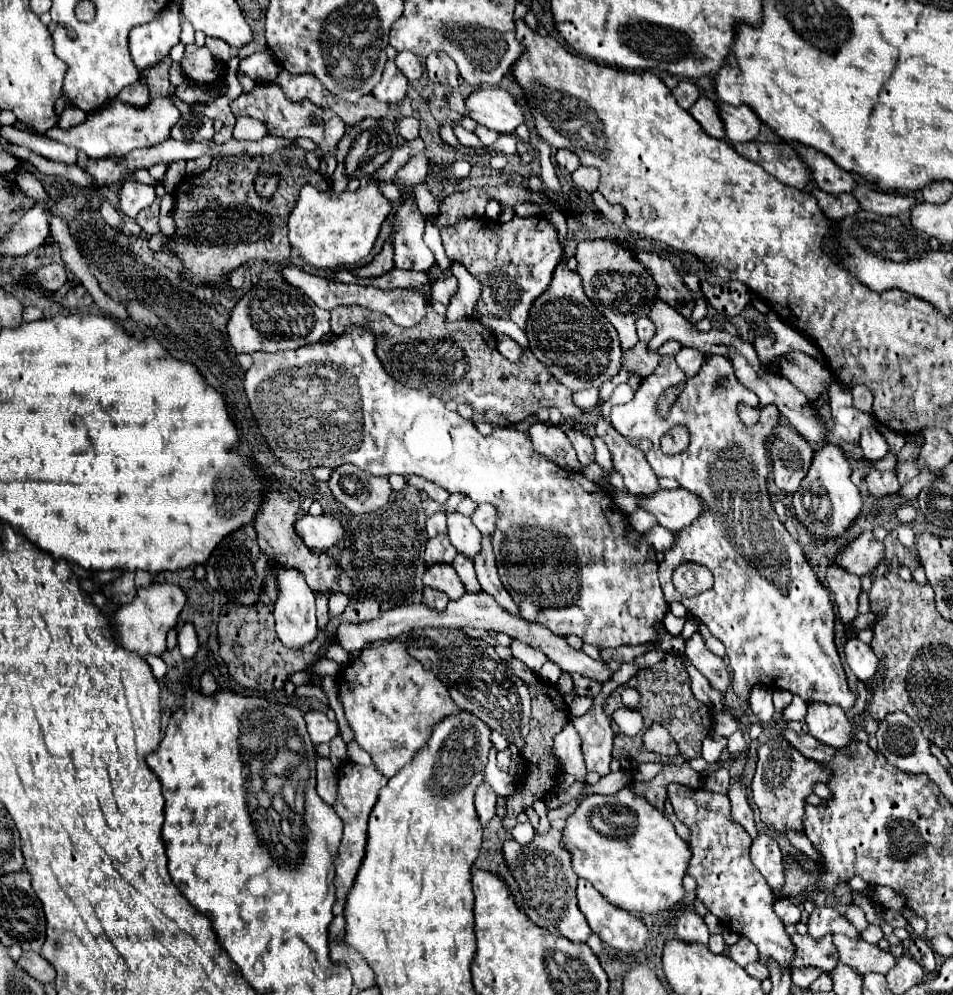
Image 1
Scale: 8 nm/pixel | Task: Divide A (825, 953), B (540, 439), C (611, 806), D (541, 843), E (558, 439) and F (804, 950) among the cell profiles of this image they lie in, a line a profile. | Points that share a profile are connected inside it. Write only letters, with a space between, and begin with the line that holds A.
A F
B E
C
D

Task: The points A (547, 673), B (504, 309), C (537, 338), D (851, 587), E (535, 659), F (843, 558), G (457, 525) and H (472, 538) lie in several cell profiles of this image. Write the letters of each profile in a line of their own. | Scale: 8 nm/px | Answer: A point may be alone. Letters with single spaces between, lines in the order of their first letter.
A
B
C
D
E
F
G H

